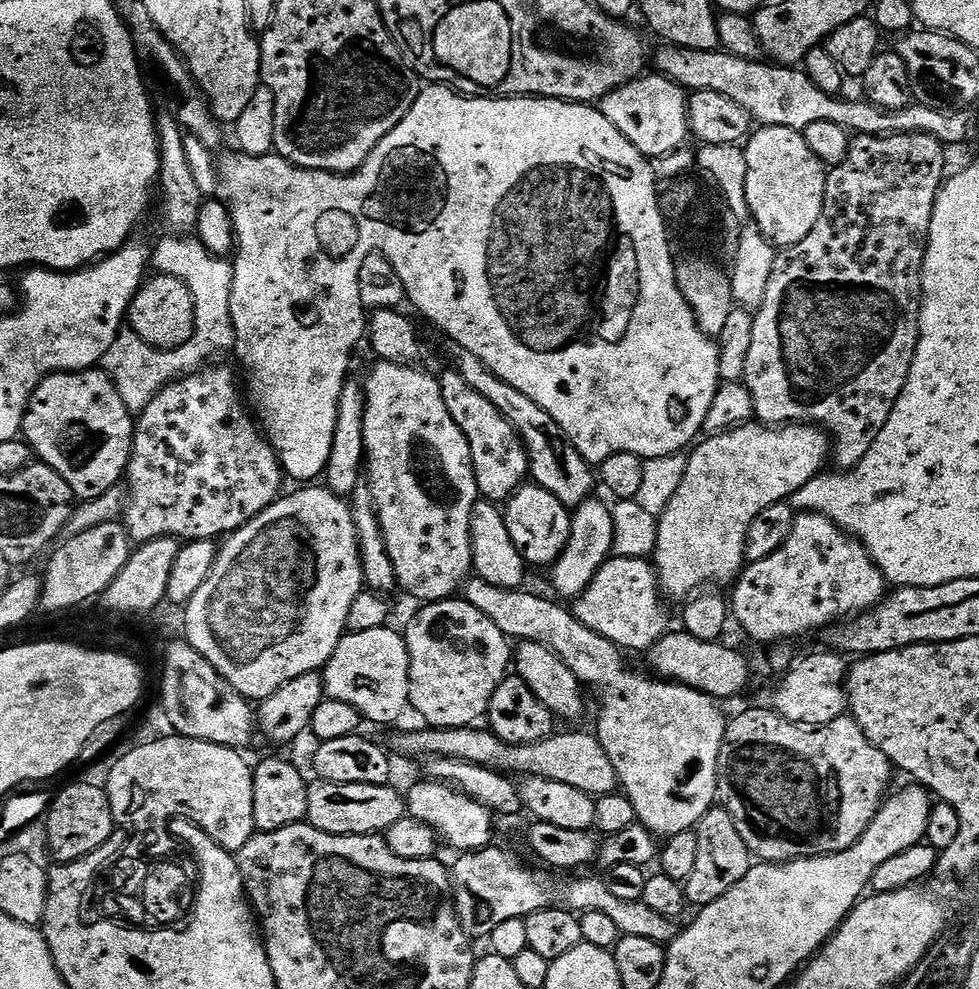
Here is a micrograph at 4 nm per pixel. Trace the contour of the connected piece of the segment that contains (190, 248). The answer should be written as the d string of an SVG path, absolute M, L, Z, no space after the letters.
M167 234L150 248L150 264L157 273L173 276L184 281L190 290L196 315L196 333L182 346L157 350L149 346L145 340L132 334L121 334L106 350L102 361L103 371L108 373L118 394L122 394L122 402L129 412L139 414L145 406L173 380L182 376L190 376L200 371L215 356L223 352L231 353L236 347L236 331L230 318L230 294L234 286L233 261L215 256L197 238L191 235Z

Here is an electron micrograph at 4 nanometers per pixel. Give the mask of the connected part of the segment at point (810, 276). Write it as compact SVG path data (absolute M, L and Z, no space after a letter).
M899 132L889 136L857 135L853 139L847 158L837 168L827 173L822 214L814 230L810 230L810 234L806 234L802 242L783 249L777 255L774 274L770 274L770 286L766 286L766 298L762 306L754 312L756 321L752 324L752 337L748 340L748 353L744 356L742 382L752 395L752 411L755 419L765 426L790 424L823 426L834 437L834 464L836 460L837 466L840 467L837 469L840 470L856 468L858 462L866 458L866 450L874 446L874 438L878 438L882 426L886 426L886 418L890 418L890 410L894 410L894 402L898 394L902 394L902 386L906 386L906 378L910 374L910 366L918 350L920 302L924 295L924 259L928 249L930 218L934 214L936 196L946 179L944 152L946 145L941 140L921 132Z

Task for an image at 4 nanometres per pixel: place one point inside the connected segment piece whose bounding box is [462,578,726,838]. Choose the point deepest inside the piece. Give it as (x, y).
(663, 739)

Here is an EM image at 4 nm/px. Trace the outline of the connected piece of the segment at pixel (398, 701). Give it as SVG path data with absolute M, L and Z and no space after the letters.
M385 626L378 630L348 632L338 642L328 665L322 670L324 695L329 700L346 702L359 710L365 721L392 724L405 711L409 711L410 654L408 642Z

